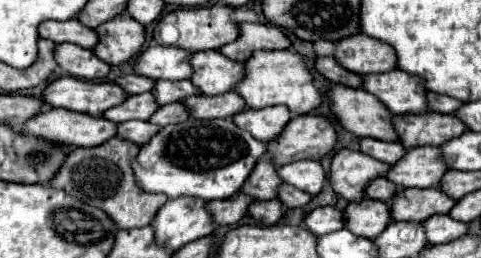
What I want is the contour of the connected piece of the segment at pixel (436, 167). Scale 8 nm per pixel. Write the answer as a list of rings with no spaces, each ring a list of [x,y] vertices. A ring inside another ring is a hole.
[[[421,146],[407,154],[389,170],[387,178],[403,188],[439,188],[451,168],[441,160],[441,148]]]

